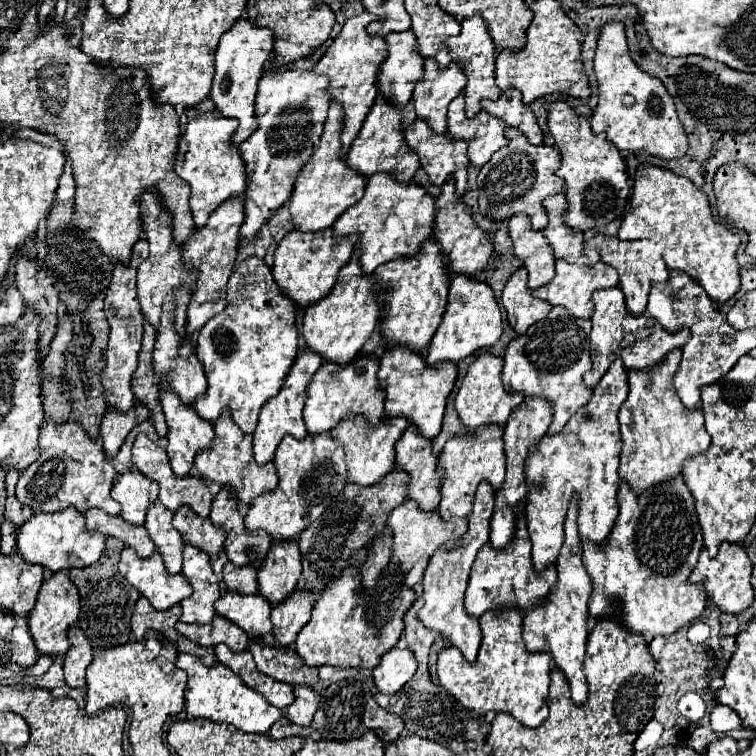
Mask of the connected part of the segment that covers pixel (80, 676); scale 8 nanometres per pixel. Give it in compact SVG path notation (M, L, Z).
M70 626L68 640L70 650L64 656L64 678L70 688L84 688L84 674L92 662L92 648L78 626Z

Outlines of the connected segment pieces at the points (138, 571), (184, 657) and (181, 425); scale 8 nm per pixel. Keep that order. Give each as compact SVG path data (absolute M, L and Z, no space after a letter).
M124 548L120 554L120 564L118 564L120 576L124 580L128 580L142 596L148 598L148 602L156 608L156 610L168 610L170 606L182 602L184 598L188 598L192 594L192 586L188 584L188 580L182 574L168 574L162 562L162 556L158 552L154 552L152 556L148 556L146 560L138 558L138 554L132 548Z
M178 654L176 666L188 672L188 684L184 692L186 700L186 712L192 714L194 718L208 718L212 722L224 722L232 724L242 732L252 732L252 734L268 734L270 726L282 718L282 710L274 708L272 704L266 702L266 698L252 688L248 688L234 672L222 664L216 664L212 668L204 666L200 658L192 654Z
M160 390L160 402L162 402L162 410L166 416L166 424L168 424L168 458L170 458L170 466L174 470L176 476L188 476L188 472L192 470L194 458L198 452L202 450L210 450L212 442L214 442L214 428L210 424L206 424L200 416L196 416L192 406L184 406L178 396L174 396L174 392L166 392Z

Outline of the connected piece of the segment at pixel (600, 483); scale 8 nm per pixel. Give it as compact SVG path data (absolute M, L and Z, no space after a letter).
M616 360L596 384L592 400L582 406L564 430L556 436L542 438L526 460L526 520L532 540L532 564L540 574L556 562L562 540L564 520L572 496L578 496L578 534L580 540L604 544L618 516L618 464L622 438L618 428L618 410L628 396L628 376Z

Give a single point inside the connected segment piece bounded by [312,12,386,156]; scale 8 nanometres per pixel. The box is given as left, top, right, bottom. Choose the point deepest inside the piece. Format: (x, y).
(351, 62)

